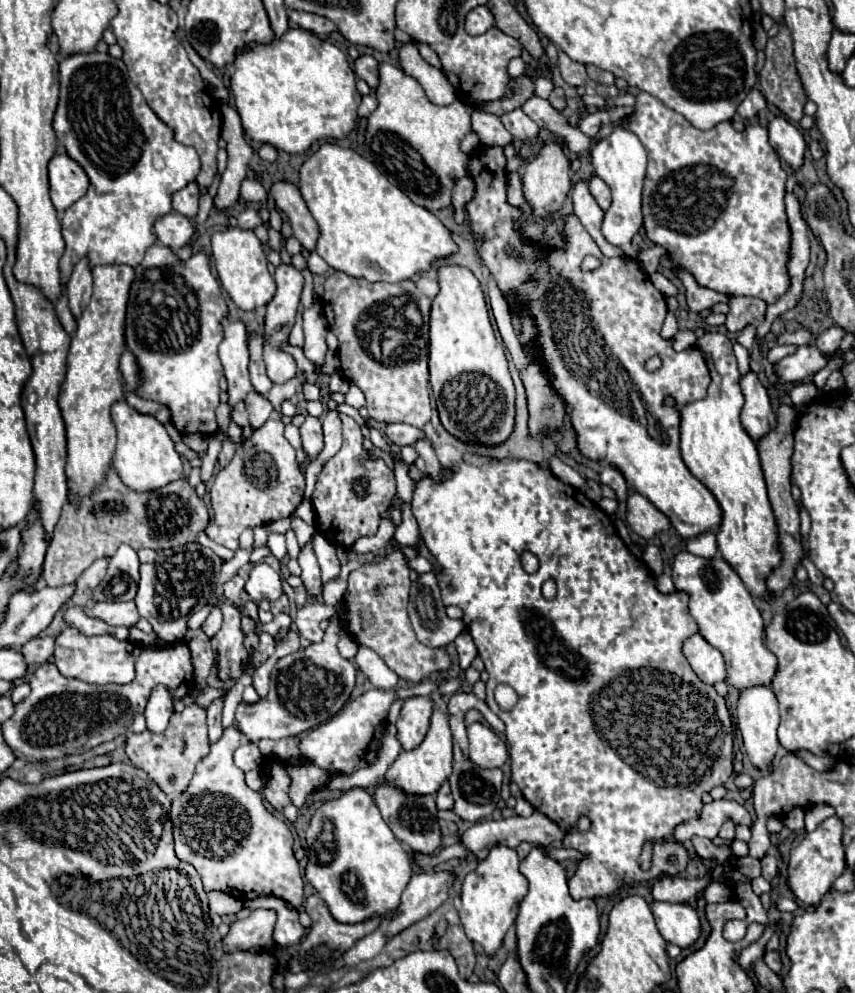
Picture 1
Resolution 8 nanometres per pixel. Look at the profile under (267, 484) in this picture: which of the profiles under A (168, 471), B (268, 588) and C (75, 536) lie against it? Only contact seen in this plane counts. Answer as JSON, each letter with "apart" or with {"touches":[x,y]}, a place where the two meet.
{"A":"apart","B":"apart","C":{"touches":[210,517]}}

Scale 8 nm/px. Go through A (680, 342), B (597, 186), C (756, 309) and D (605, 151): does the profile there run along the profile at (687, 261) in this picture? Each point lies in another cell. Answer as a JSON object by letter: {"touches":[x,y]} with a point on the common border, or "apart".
{"A":"apart","B":"apart","C":{"touches":[750,296]},"D":{"touches":[646,166]}}

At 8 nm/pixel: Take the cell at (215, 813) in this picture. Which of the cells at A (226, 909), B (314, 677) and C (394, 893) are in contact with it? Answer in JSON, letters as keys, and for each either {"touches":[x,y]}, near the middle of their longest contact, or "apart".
{"A":{"touches":[227,893]},"B":{"touches":[240,730]},"C":{"touches":[303,875]}}

